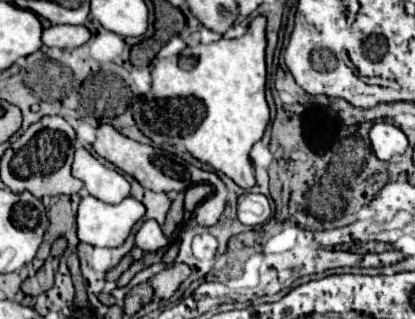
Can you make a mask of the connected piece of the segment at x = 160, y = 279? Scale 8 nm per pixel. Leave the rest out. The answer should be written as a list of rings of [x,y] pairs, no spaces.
[[[173,264],[173,266],[161,270],[159,274],[155,274],[155,276],[149,280],[149,284],[153,286],[153,290],[155,290],[155,294],[157,294],[159,298],[169,300],[169,298],[175,294],[175,290],[179,288],[179,284],[181,284],[189,274],[191,274],[191,268],[189,268],[187,264]]]

